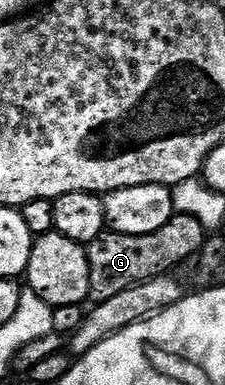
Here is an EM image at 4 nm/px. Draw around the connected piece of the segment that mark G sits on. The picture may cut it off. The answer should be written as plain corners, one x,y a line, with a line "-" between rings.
176,213
165,228
145,236
103,233
96,242
87,246
91,264
91,298
96,303
104,302
109,300
109,296
117,296
117,292
125,292
125,288
133,288
159,274
182,267
203,247
208,237
208,231
194,216
180,213

